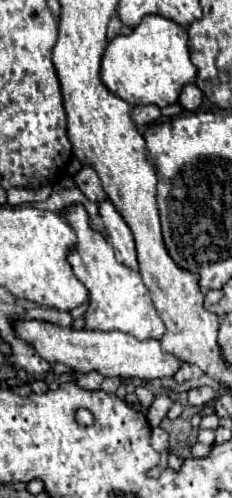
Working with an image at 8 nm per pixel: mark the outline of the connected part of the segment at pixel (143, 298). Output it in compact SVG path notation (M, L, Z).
M78 204L72 206L66 214L66 220L74 228L78 236L76 248L68 254L68 262L76 274L76 278L90 292L90 308L84 314L84 322L88 330L120 330L136 336L138 340L160 338L164 334L164 324L152 304L150 290L144 286L142 278L136 270L130 270L116 262L112 246L104 240L102 234L90 228L90 220L86 210Z

